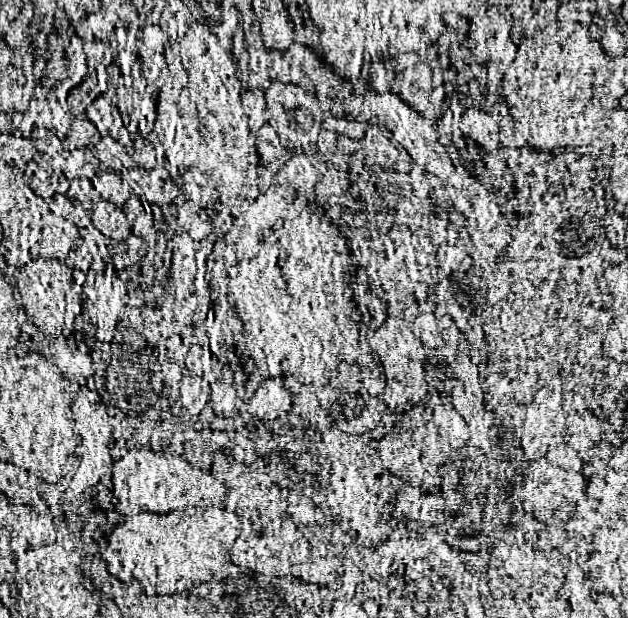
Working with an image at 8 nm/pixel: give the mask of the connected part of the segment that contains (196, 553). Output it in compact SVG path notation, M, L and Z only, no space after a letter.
M189 506L183 510L141 512L137 516L127 516L113 530L103 560L107 562L109 572L113 576L123 580L125 584L141 588L149 596L183 594L197 588L199 584L209 582L219 572L239 532L241 532L241 518L235 512L227 510L225 506Z

